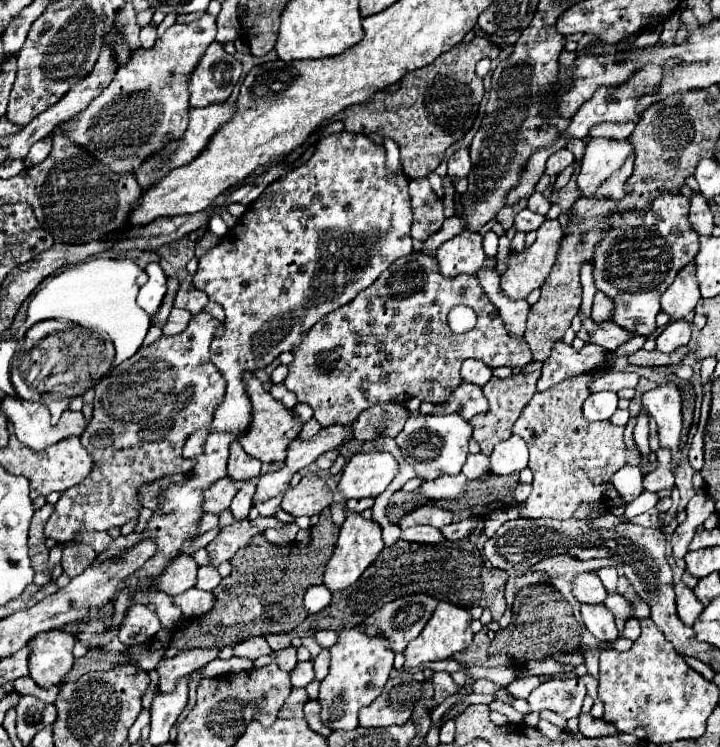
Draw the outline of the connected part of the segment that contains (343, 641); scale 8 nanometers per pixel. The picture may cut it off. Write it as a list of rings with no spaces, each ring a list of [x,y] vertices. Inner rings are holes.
[[[352,627],[338,633],[338,643],[330,647],[330,671],[326,679],[320,683],[320,705],[322,705],[322,723],[330,727],[332,731],[350,731],[358,727],[358,711],[366,705],[370,705],[382,691],[384,683],[390,677],[390,671],[394,667],[394,653],[388,651],[388,641],[382,635],[368,637],[360,627]]]

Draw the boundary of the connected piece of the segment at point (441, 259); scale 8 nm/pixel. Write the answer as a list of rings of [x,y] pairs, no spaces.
[[[464,231],[454,239],[446,241],[438,249],[438,263],[440,273],[446,277],[468,273],[474,275],[482,267],[486,253],[482,249],[482,237],[474,231]]]

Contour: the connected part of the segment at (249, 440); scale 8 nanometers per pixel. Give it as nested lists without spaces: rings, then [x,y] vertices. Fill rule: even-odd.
[[[252,373],[244,375],[244,385],[246,385],[246,391],[250,395],[254,411],[252,411],[252,427],[240,439],[240,445],[244,447],[244,451],[248,455],[252,455],[254,459],[260,459],[262,463],[284,463],[286,461],[288,445],[294,439],[298,439],[304,423],[296,419],[294,409],[288,409],[286,405],[276,401],[268,391],[264,391],[262,383]]]

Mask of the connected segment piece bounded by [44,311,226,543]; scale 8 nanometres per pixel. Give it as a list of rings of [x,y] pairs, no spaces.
[[[202,311],[200,315],[192,317],[186,331],[174,337],[160,337],[152,345],[140,347],[132,359],[126,359],[104,379],[100,379],[100,383],[94,387],[94,417],[80,437],[84,449],[92,455],[96,465],[82,483],[62,493],[54,505],[52,517],[44,527],[46,537],[56,539],[58,543],[66,543],[72,541],[80,531],[108,531],[112,527],[122,527],[126,521],[138,517],[138,489],[142,483],[154,481],[162,475],[188,473],[192,469],[192,461],[182,457],[182,447],[194,431],[212,423],[216,405],[220,405],[226,393],[226,379],[210,361],[210,341],[214,339],[214,333],[220,325],[222,323],[218,319]]]

